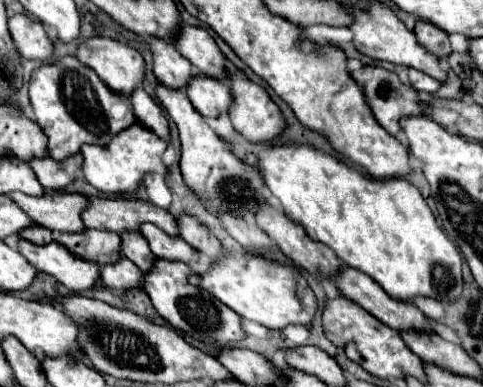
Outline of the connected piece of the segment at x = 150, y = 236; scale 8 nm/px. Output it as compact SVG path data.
M144 223L142 231L140 231L148 243L152 253L158 259L166 259L166 261L180 261L180 263L192 263L198 259L198 251L194 251L184 239L170 239L164 231L160 231L158 227L154 227L152 223Z

